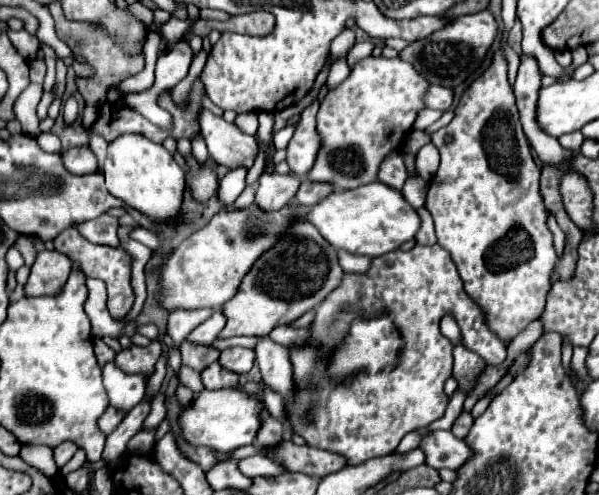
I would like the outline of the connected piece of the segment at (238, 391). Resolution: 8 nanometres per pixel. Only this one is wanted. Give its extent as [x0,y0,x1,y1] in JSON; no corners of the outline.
[181,388,263,452]

